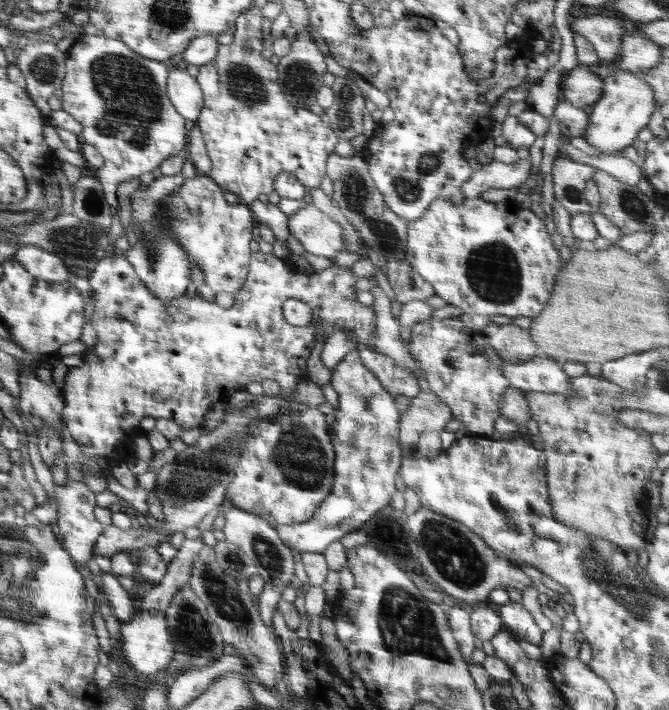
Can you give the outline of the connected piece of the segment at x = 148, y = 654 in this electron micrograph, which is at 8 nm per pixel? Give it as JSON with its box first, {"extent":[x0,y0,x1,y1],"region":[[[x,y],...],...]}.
{"extent":[120,611,174,677],"region":[[[165,611],[137,612],[130,622],[121,625],[120,650],[127,663],[141,677],[154,676],[174,660],[174,643],[168,630]]]}

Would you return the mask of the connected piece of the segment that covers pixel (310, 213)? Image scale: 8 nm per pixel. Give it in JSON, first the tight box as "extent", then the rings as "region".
{"extent":[284,204,345,259],"region":[[[312,204],[288,216],[284,227],[300,241],[305,251],[316,256],[333,259],[338,252],[345,252],[344,229],[340,229],[340,224]]]}

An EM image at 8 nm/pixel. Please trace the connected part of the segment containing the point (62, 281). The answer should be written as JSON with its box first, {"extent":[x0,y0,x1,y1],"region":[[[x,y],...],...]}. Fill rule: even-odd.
{"extent":[13,246,73,287],"region":[[[21,246],[13,256],[30,274],[55,283],[57,287],[65,287],[73,278],[58,255],[38,246]]]}

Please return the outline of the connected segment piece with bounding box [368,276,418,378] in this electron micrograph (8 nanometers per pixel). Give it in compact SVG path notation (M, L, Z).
M375 276L368 277L374 280L374 285L370 289L374 296L374 313L376 313L376 336L370 340L370 345L376 351L390 357L394 363L404 365L406 369L410 369L414 373L414 377L418 378L418 370L414 360L411 357L407 345L400 338L400 328L398 322L391 312L391 301L384 294L384 290L379 286Z

